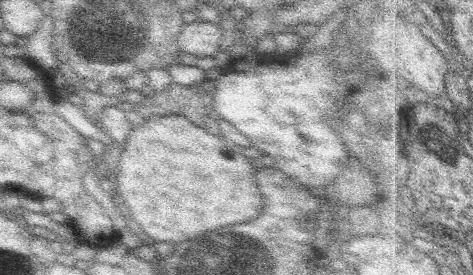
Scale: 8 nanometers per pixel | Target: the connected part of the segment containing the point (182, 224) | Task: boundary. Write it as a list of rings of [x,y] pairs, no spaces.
[[[182,115],[152,116],[144,125],[132,128],[118,167],[120,197],[132,217],[144,229],[145,239],[154,245],[172,243],[174,246],[193,240],[200,233],[216,227],[252,221],[262,211],[262,195],[256,185],[256,169],[248,157],[230,151],[226,143]]]

